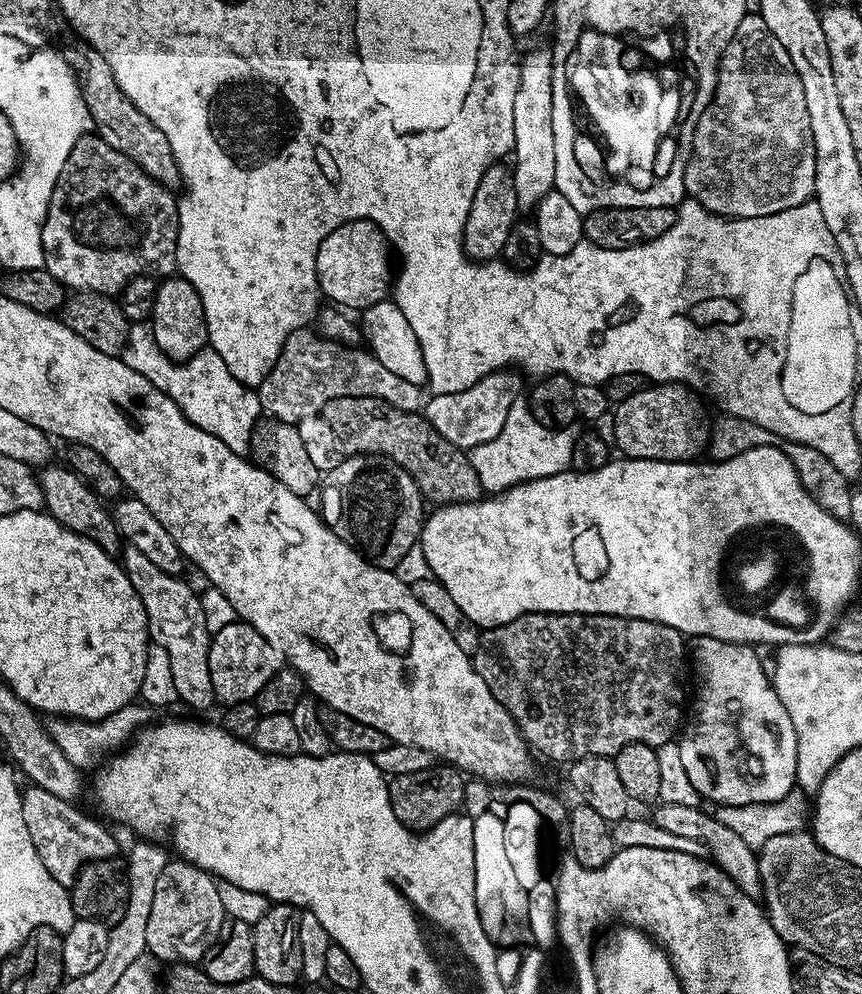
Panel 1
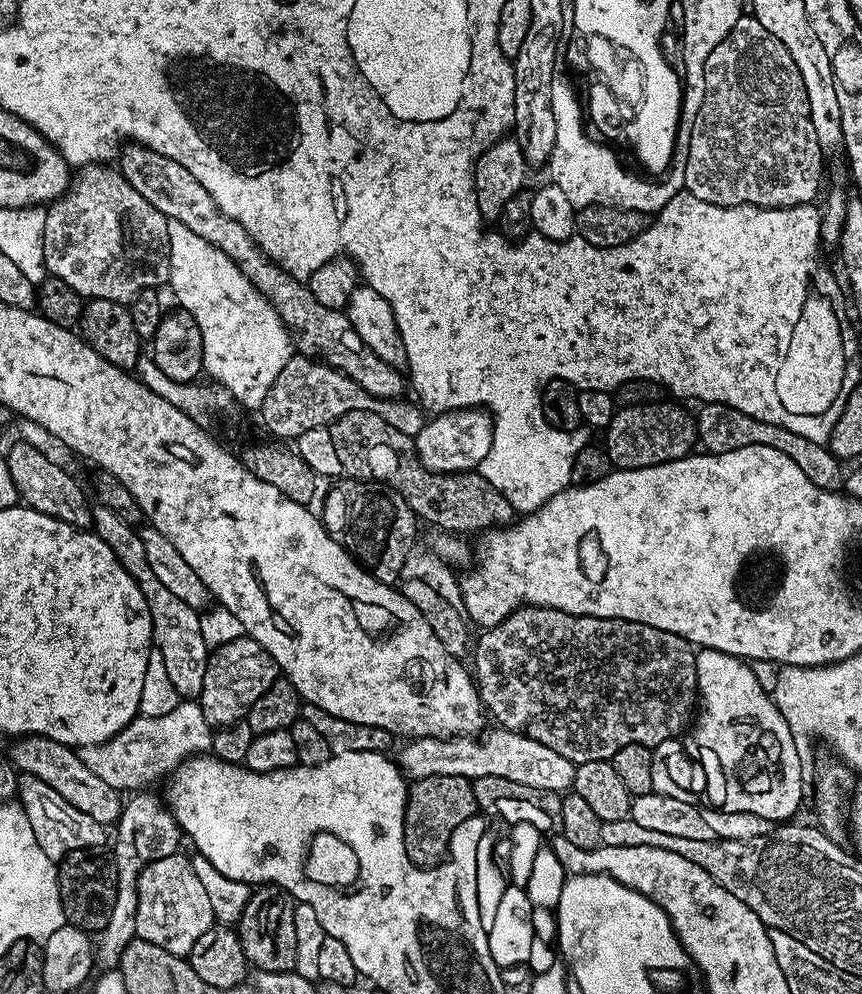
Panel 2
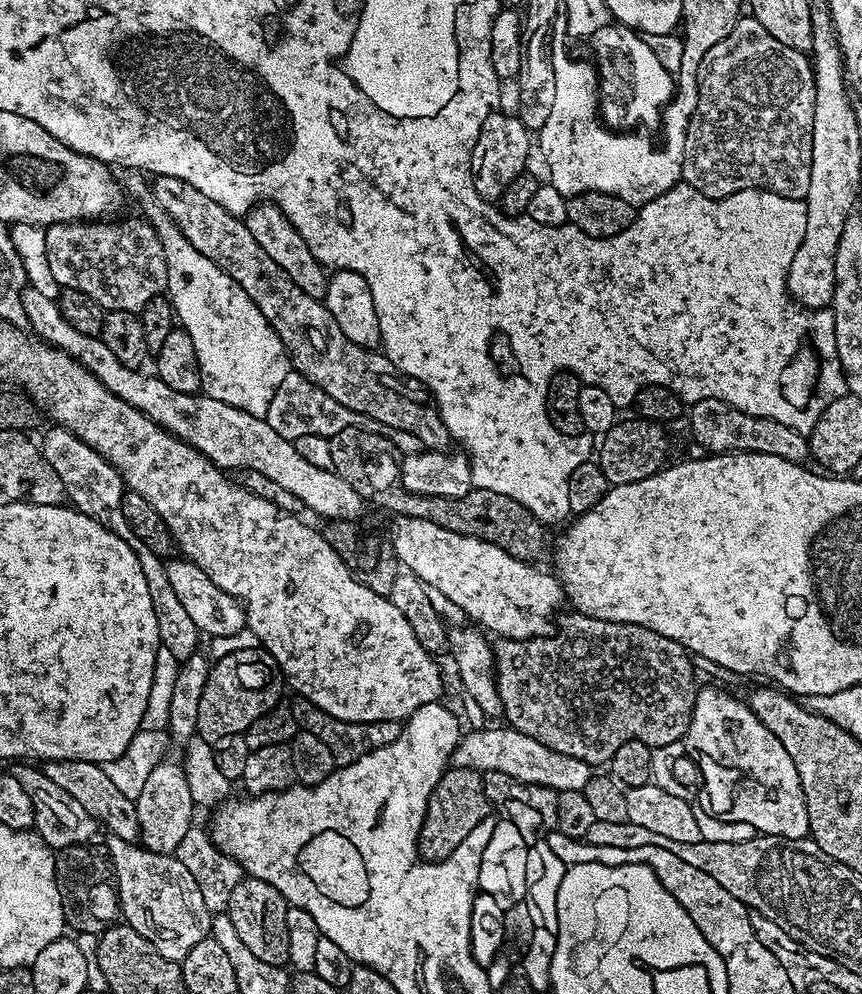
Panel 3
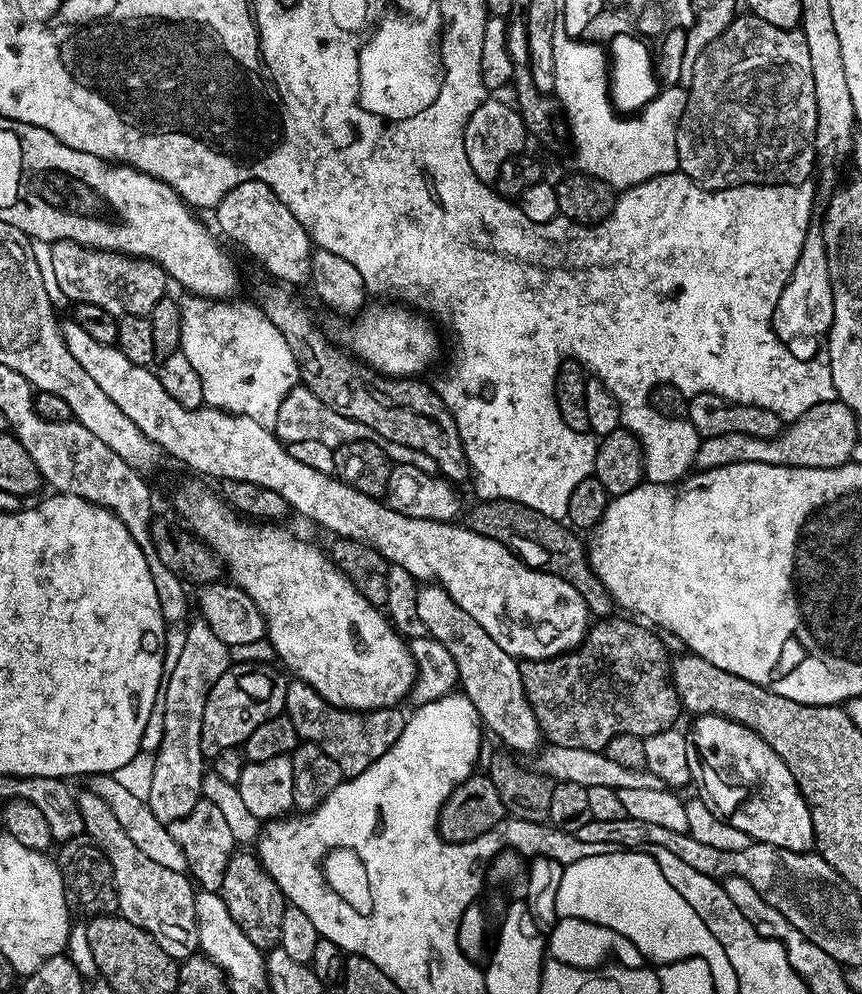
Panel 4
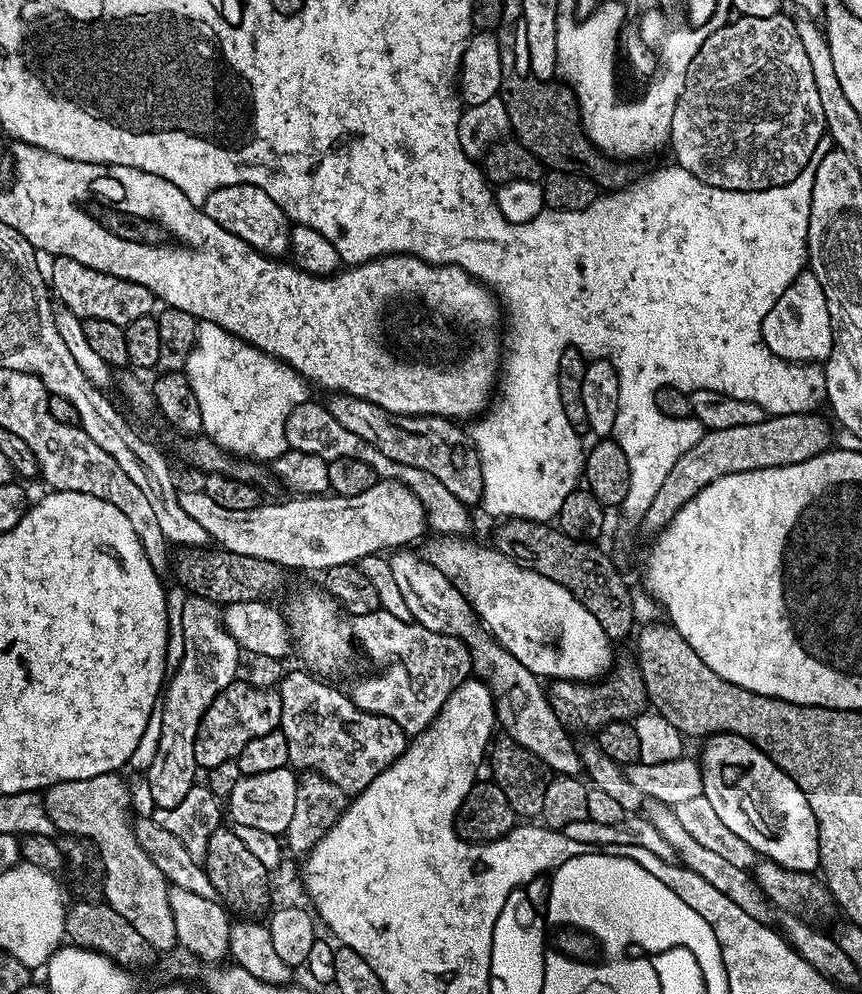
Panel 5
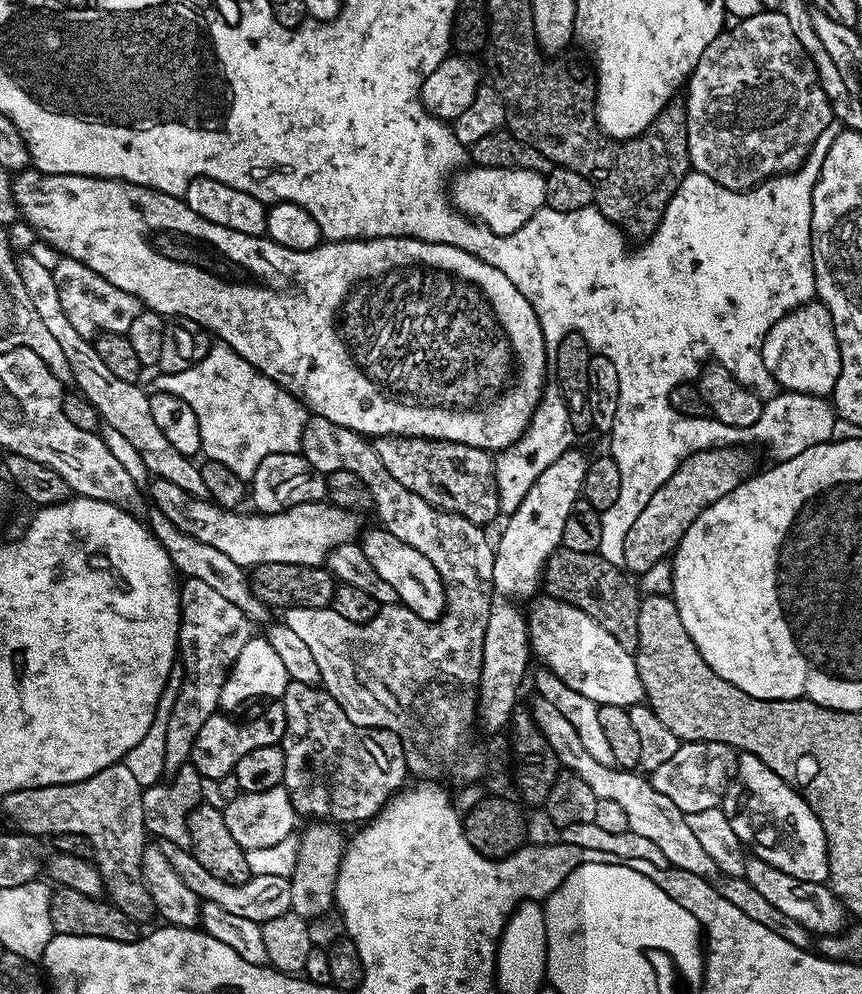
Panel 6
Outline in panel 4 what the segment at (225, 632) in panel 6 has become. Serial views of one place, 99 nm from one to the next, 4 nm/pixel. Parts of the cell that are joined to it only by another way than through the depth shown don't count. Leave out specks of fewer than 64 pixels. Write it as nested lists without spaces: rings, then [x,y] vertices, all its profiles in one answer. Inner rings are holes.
[[[193,620],[192,625],[184,628],[186,643],[182,646],[182,654],[174,670],[166,673],[162,685],[162,742],[154,754],[147,802],[150,810],[154,810],[154,818],[165,822],[186,818],[186,814],[190,814],[190,810],[194,810],[202,798],[206,779],[206,757],[202,750],[202,710],[206,710],[206,698],[214,682],[226,674],[230,663],[230,649],[222,642],[222,638],[210,630],[205,620]]]

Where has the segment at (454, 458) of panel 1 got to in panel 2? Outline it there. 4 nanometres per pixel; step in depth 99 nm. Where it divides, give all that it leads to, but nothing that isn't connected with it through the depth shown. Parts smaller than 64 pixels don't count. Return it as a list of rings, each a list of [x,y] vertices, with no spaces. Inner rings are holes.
[[[350,410],[350,414],[342,414],[342,418],[338,418],[330,425],[330,431],[334,438],[334,450],[338,450],[338,458],[344,467],[345,477],[361,482],[383,482],[385,485],[394,486],[395,491],[403,496],[423,523],[425,520],[428,524],[437,524],[435,526],[437,529],[453,534],[466,534],[464,532],[479,534],[488,531],[490,526],[513,523],[512,502],[488,481],[488,477],[480,475],[476,470],[455,474],[427,472],[420,465],[413,437],[402,434],[402,430],[394,430],[394,426],[387,424],[376,412]]]

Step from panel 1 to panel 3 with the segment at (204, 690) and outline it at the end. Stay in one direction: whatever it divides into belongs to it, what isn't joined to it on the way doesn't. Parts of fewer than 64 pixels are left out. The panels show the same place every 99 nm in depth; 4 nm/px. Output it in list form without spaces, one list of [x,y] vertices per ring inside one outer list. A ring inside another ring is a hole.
[[[52,426],[45,434],[44,440],[42,439],[42,451],[50,466],[54,466],[54,474],[62,478],[64,494],[71,507],[106,525],[134,550],[142,566],[142,574],[146,574],[146,586],[150,586],[150,602],[154,602],[154,614],[158,618],[158,634],[162,647],[170,650],[170,654],[174,654],[174,658],[181,662],[197,655],[199,648],[196,647],[199,646],[200,640],[202,641],[202,634],[194,626],[190,614],[186,614],[182,602],[178,602],[178,597],[170,586],[170,578],[166,578],[165,561],[158,554],[154,554],[154,550],[150,550],[150,546],[146,546],[146,542],[142,542],[142,538],[138,538],[126,522],[122,511],[126,485],[120,471],[106,457],[98,454],[96,448],[91,448],[82,438],[59,426]]]

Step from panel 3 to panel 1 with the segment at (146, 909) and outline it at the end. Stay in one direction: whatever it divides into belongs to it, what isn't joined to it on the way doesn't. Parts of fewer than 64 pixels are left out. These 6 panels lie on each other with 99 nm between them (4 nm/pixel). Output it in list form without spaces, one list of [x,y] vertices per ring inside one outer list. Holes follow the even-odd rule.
[[[179,858],[169,859],[162,870],[158,882],[154,882],[154,902],[150,905],[150,919],[146,921],[146,949],[157,961],[200,962],[204,954],[220,933],[220,927],[226,917],[222,910],[222,901],[218,899],[216,880],[211,872],[203,872],[197,864],[190,864]]]

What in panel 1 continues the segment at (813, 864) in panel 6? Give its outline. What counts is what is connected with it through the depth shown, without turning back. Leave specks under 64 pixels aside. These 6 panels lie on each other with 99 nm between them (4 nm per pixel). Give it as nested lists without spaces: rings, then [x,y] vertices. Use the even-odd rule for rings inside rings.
[[[709,636],[695,637],[690,644],[690,670],[694,672],[696,698],[692,706],[693,722],[683,727],[678,740],[679,753],[694,788],[703,799],[710,799],[718,806],[778,801],[798,780],[798,738],[794,734],[794,724],[756,652],[751,645],[726,643]]]

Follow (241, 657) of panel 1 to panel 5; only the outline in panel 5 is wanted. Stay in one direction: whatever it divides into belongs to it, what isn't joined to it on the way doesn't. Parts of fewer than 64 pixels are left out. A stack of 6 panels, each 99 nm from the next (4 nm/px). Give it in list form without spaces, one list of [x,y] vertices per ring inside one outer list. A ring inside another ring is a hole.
[[[234,682],[214,698],[198,726],[198,738],[194,738],[194,758],[197,769],[207,770],[227,760],[235,760],[237,754],[258,734],[270,734],[280,727],[280,693],[272,688],[258,688],[247,682]]]

